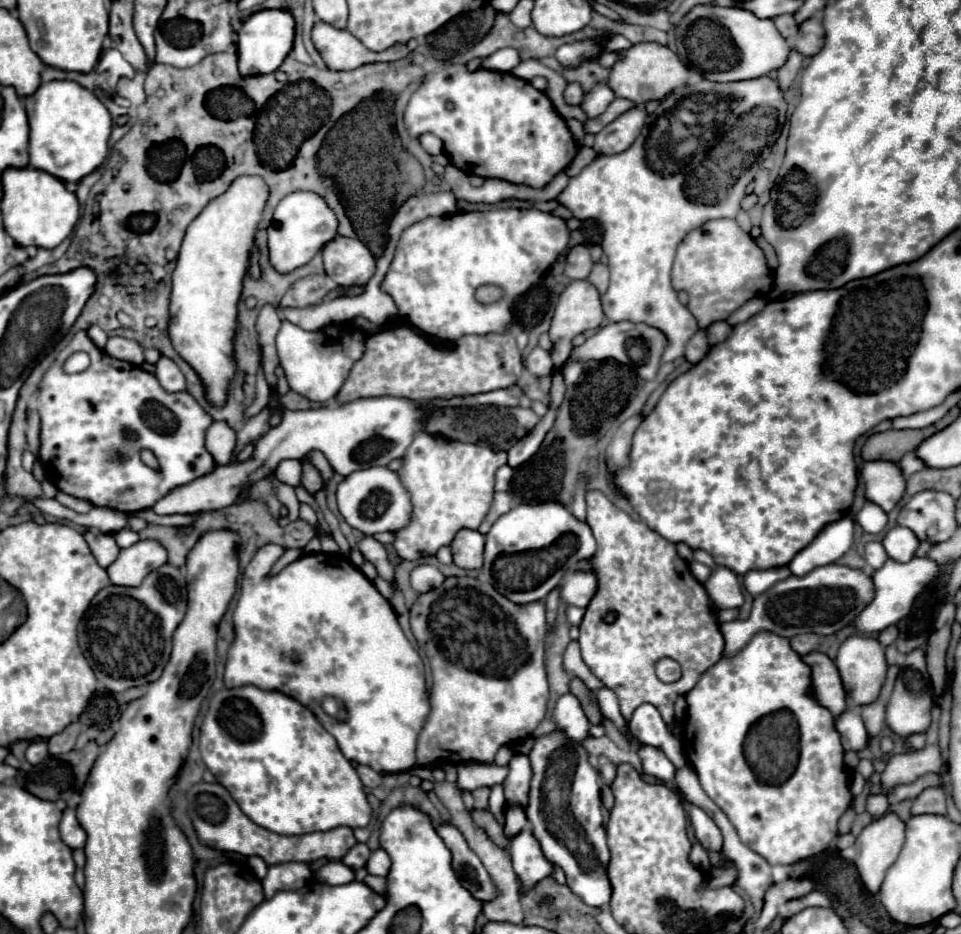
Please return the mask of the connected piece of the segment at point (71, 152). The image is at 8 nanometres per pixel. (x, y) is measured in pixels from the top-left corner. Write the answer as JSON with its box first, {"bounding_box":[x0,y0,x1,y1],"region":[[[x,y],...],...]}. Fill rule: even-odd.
{"bounding_box":[26,81,112,181],"region":[[[76,81],[42,83],[34,95],[26,97],[26,113],[30,123],[30,165],[42,169],[62,181],[80,181],[102,165],[108,155],[108,137],[112,131],[112,117],[102,101]]]}

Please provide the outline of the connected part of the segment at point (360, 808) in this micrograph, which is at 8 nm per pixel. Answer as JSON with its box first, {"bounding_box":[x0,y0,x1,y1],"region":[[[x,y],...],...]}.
{"bounding_box":[200,687,372,835],"region":[[[250,687],[222,689],[212,701],[200,727],[200,755],[216,781],[228,789],[238,801],[238,807],[264,829],[280,835],[302,835],[314,831],[330,831],[334,827],[366,827],[372,819],[372,807],[366,799],[362,781],[352,763],[340,753],[334,737],[320,721],[294,701],[278,691],[262,691]]]}

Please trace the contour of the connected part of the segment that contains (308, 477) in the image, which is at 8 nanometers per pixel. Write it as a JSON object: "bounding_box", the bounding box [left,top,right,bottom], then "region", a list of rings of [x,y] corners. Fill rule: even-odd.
{"bounding_box":[302,463,324,495],"region":[[[302,463],[302,487],[310,493],[316,495],[320,489],[324,489],[324,479],[320,477],[318,469],[312,467],[310,463]]]}

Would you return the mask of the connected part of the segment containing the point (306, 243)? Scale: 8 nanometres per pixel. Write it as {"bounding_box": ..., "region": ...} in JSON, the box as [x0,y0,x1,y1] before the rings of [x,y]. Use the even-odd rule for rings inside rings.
{"bounding_box":[268,191,336,273],"region":[[[296,191],[280,201],[274,211],[274,219],[268,227],[268,251],[270,251],[270,265],[278,273],[290,273],[302,265],[306,265],[320,247],[336,237],[336,215],[328,209],[326,201],[316,193]]]}

